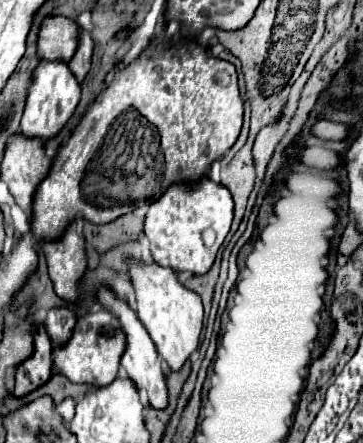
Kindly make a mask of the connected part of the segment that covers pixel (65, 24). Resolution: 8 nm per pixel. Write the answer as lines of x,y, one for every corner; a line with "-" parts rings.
49,17
43,21
39,31
39,57
45,61
63,59
65,63
77,51
79,43
79,27
71,19
63,17

